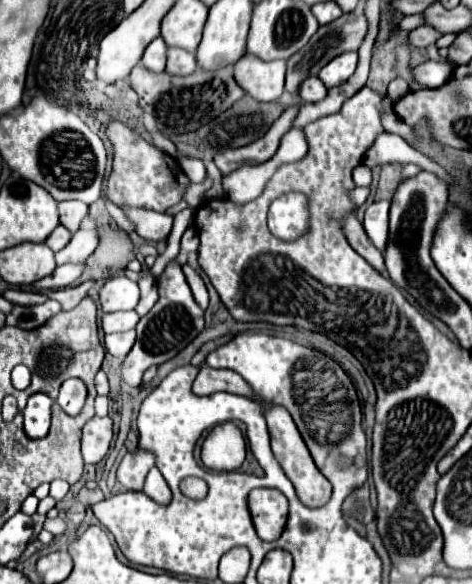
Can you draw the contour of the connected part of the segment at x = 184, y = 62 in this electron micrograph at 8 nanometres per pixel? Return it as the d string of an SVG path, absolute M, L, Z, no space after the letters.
M168 48L166 72L186 76L186 74L192 74L196 68L198 68L198 62L192 52L186 52L182 48Z

